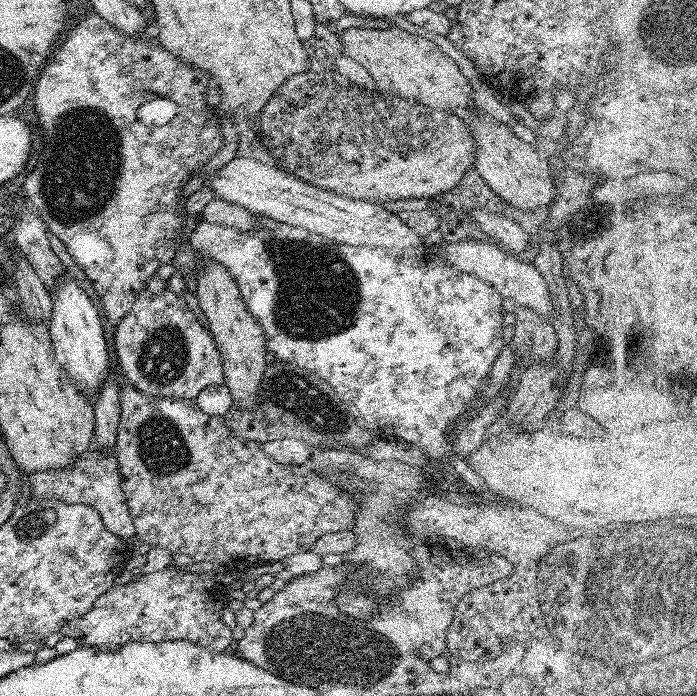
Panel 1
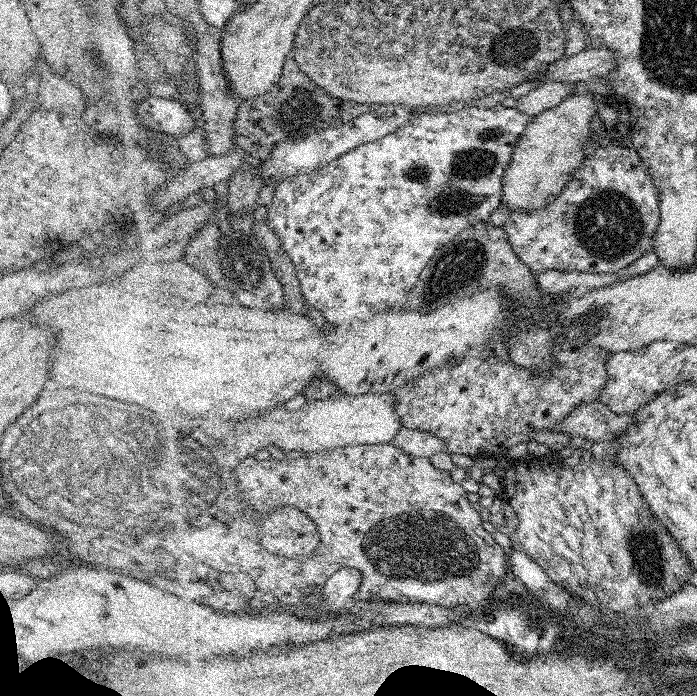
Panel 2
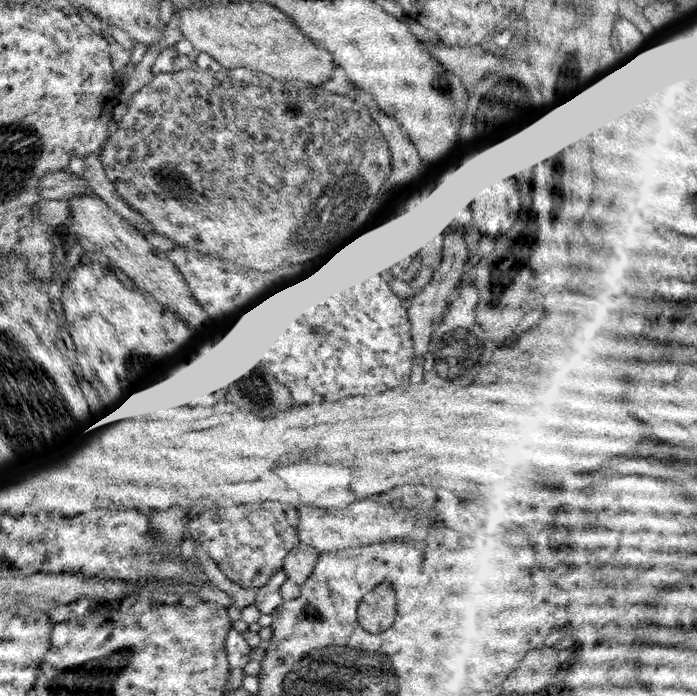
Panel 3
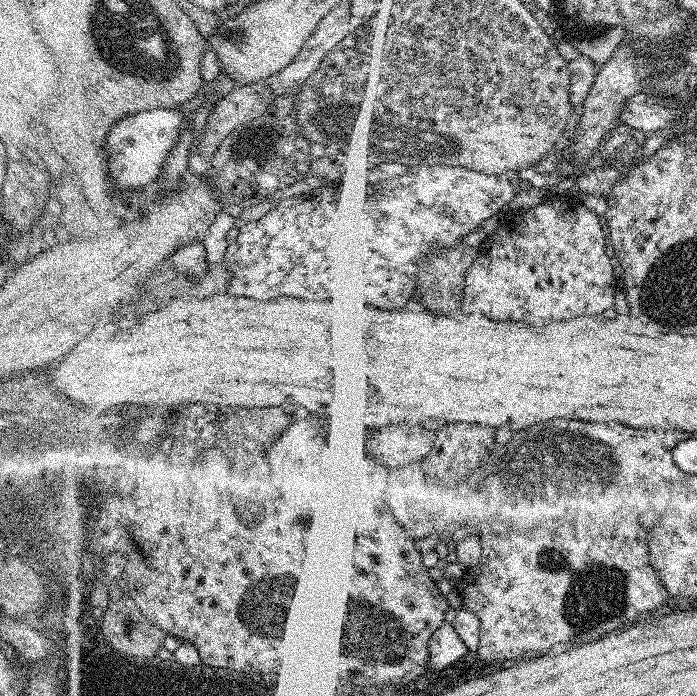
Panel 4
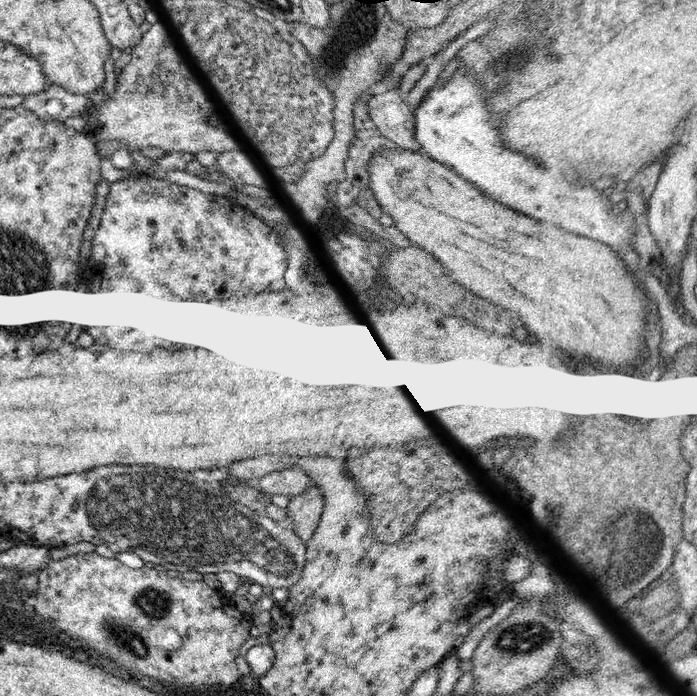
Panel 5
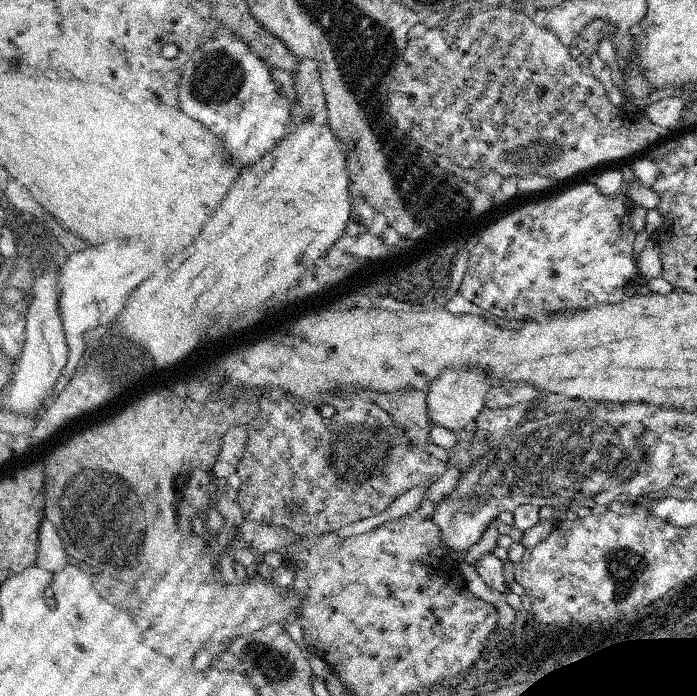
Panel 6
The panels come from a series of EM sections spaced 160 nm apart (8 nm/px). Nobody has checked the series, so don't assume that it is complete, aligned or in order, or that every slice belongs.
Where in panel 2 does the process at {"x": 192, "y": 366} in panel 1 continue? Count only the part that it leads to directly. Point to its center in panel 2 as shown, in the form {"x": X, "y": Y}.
{"x": 606, "y": 221}

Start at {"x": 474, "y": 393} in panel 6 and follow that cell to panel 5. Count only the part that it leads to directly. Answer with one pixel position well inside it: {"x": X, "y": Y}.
{"x": 292, "y": 483}

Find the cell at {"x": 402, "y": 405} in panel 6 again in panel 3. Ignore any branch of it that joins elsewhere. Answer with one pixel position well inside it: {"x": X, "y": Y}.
{"x": 298, "y": 566}

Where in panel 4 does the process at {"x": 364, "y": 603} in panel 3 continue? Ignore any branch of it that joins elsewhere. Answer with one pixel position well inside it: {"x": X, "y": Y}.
{"x": 244, "y": 433}

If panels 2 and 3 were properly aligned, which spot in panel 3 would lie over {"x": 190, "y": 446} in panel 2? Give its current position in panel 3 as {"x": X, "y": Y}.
{"x": 556, "y": 503}

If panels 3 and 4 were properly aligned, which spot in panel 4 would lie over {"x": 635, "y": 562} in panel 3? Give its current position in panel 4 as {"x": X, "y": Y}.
{"x": 18, "y": 522}

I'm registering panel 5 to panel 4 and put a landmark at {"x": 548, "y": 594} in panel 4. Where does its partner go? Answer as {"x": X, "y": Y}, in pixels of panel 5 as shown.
{"x": 157, "y": 628}

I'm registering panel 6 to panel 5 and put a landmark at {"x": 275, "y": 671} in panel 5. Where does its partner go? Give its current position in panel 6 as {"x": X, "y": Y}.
{"x": 490, "y": 617}

